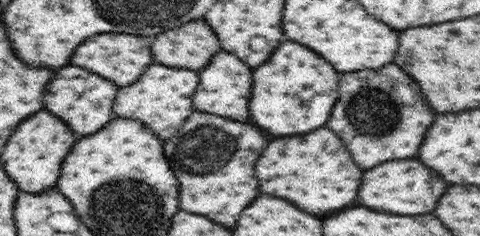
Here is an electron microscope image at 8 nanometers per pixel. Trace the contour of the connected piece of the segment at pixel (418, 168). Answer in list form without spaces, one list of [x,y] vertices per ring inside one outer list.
[[[392,160],[384,162],[368,172],[364,172],[362,184],[360,184],[360,194],[358,202],[362,206],[374,208],[374,210],[384,210],[384,212],[394,212],[394,214],[426,214],[432,212],[440,200],[440,196],[446,190],[446,182],[440,178],[438,172],[432,168],[424,166],[418,160]]]

